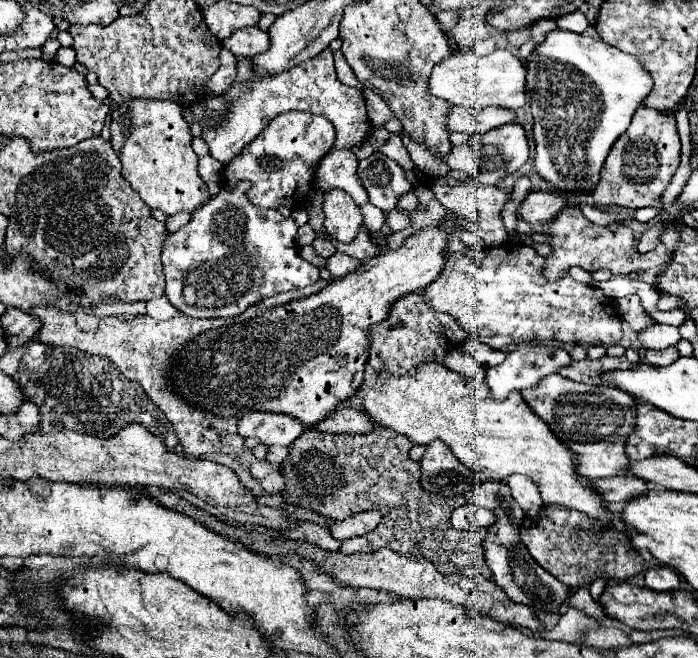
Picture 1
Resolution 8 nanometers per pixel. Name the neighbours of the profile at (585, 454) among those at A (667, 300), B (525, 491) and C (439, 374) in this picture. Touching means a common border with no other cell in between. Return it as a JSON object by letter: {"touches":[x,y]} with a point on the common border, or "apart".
{"A":"apart","B":"apart","C":{"touches":[553,434]}}

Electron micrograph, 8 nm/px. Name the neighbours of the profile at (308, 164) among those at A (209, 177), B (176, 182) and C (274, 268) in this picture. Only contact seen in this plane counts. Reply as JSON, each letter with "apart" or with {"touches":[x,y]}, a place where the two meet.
{"A":{"touches":[223,175]},"B":"apart","C":{"touches":[255,203]}}

